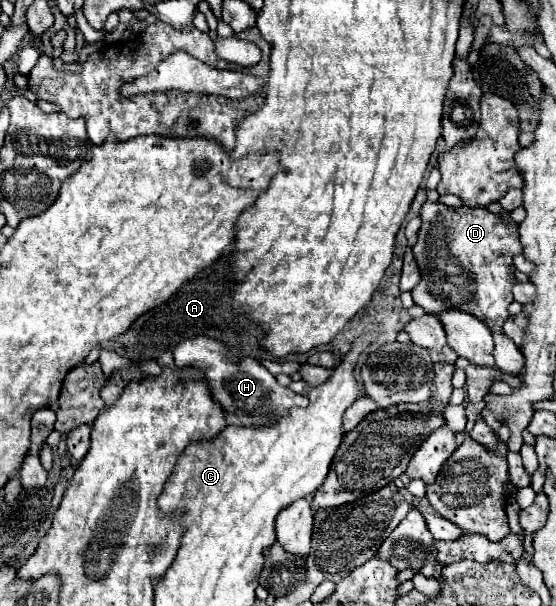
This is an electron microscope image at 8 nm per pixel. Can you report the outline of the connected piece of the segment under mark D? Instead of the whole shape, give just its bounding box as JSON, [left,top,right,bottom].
[412,200,524,374]

